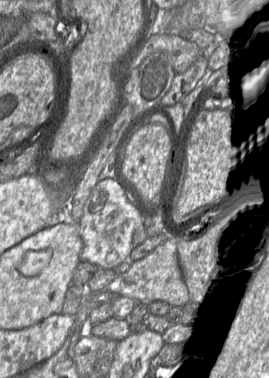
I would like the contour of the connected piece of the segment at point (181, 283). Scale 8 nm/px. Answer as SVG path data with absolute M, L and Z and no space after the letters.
M170 236L147 256L134 261L126 272L119 274L104 289L148 305L158 300L164 300L171 305L183 305L192 301L200 292L195 288L188 288L180 267L177 246L178 237Z

